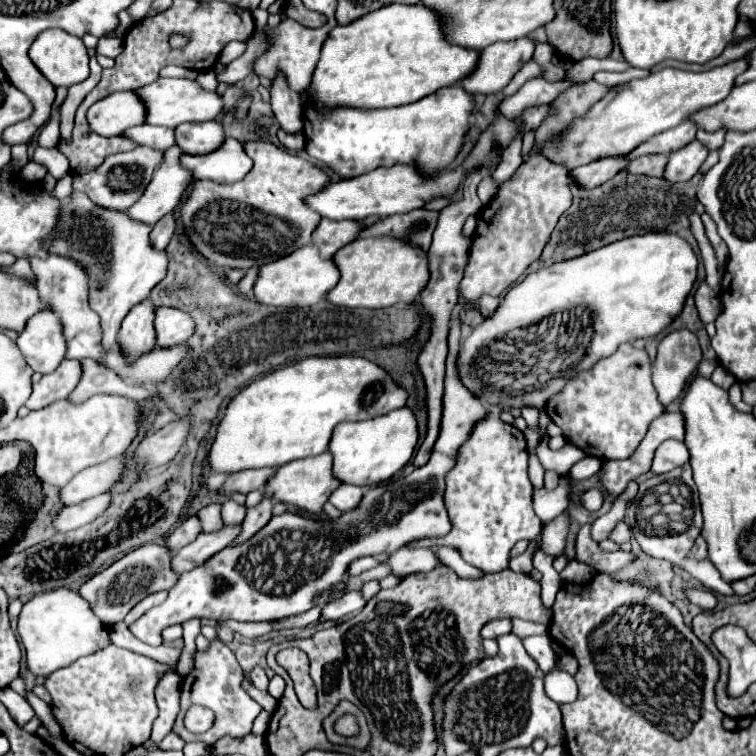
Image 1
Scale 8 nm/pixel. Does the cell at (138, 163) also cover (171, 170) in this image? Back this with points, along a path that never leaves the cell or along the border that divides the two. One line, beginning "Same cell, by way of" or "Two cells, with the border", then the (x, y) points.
Two cells, with the border (124, 211), (126, 208), (129, 208), (132, 204), (135, 204), (142, 197), (142, 194), (146, 191), (148, 184), (152, 181), (155, 169), (158, 167)

